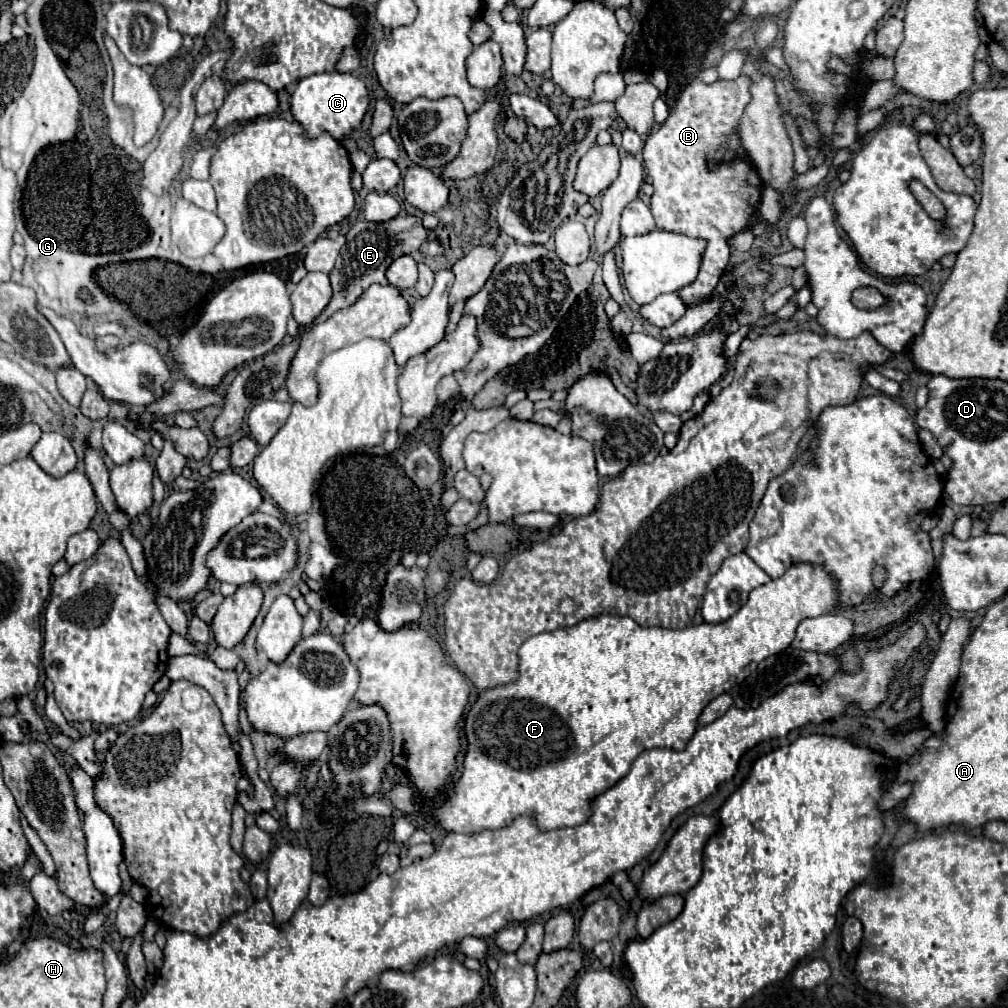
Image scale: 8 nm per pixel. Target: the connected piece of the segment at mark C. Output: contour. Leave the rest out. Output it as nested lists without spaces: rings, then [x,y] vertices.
[[[316,73],[304,77],[296,83],[296,89],[290,97],[290,111],[296,123],[304,127],[306,139],[316,139],[322,133],[332,135],[336,141],[344,141],[350,133],[362,123],[370,105],[366,85],[352,77],[350,73]]]

